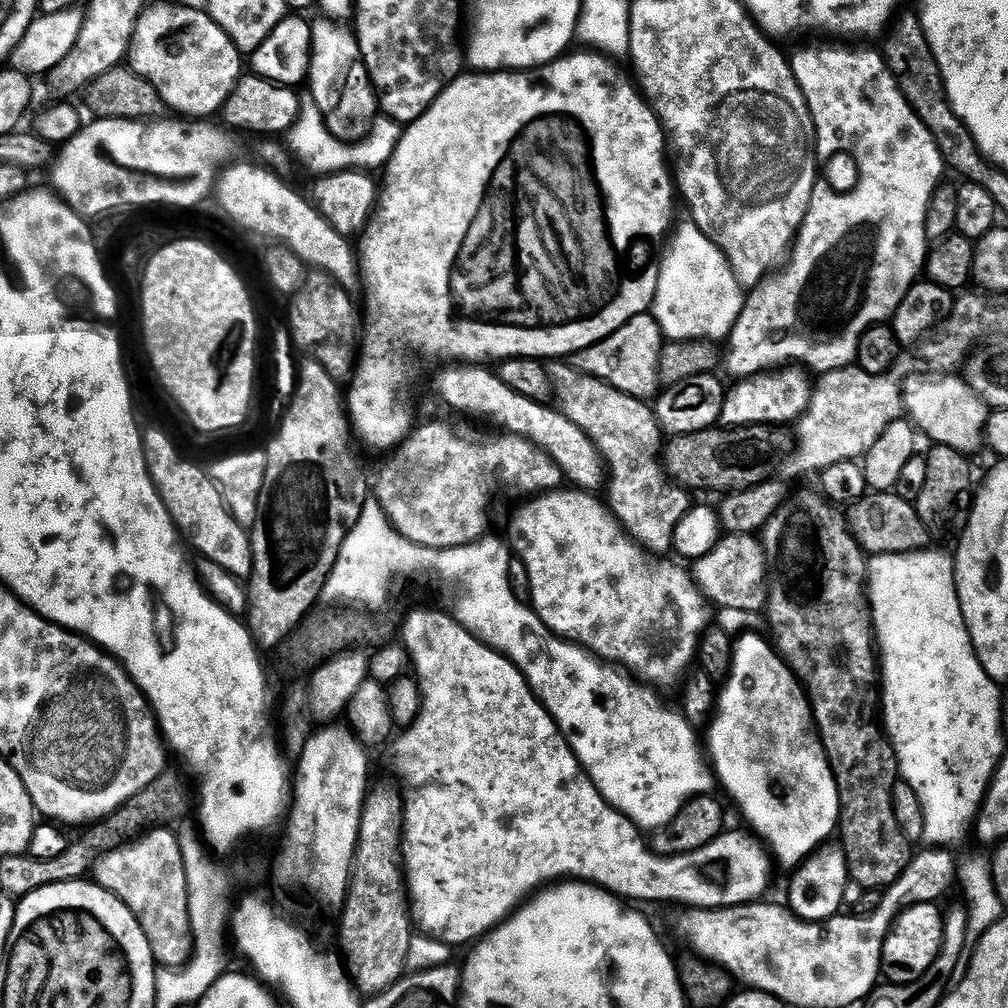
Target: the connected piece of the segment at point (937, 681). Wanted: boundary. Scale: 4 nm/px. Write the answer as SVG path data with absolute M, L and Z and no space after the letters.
M921 550L918 552L903 552L902 554L886 554L885 556L872 556L868 560L868 583L866 591L868 593L868 602L872 610L872 626L874 629L874 639L878 645L878 656L882 661L882 727L888 734L888 739L892 741L892 748L896 752L896 760L900 763L899 775L902 780L911 786L918 796L918 802L921 803L922 814L925 818L924 840L932 846L953 846L958 840L962 839L968 832L968 827L973 827L974 821L979 817L981 808L984 807L984 797L988 794L988 789L992 787L992 778L996 775L996 769L1000 766L1000 761L1005 759L1004 752L1004 736L1000 726L1000 701L1002 693L1000 693L1001 685L990 679L986 674L986 670L980 665L980 659L976 656L976 651L972 645L972 639L968 633L966 622L962 618L962 610L960 609L960 599L958 598L958 590L956 589L956 566L951 555L948 556L944 552L932 552L933 550Z

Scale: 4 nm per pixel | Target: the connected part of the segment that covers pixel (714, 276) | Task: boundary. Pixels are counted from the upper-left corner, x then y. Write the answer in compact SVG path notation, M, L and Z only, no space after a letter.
M685 222L678 228L675 229L676 237L675 232L671 237L668 257L663 257L660 265L651 311L669 341L727 341L742 314L745 289L740 287L722 250L718 250L718 246L714 246L714 242L710 242L696 224Z

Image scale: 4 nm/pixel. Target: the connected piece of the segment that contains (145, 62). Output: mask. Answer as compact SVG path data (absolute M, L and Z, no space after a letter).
M160 6L158 8L147 9L143 15L140 16L139 22L135 26L135 34L132 36L132 44L129 48L129 67L133 72L138 73L140 76L145 76L152 85L159 90L159 96L163 98L165 107L169 109L174 108L180 114L186 114L188 116L200 116L196 118L208 118L204 116L210 116L214 112L219 113L228 101L229 96L232 94L241 76L243 75L244 69L242 69L242 53L234 46L233 40L217 26L215 22L208 16L207 11L198 11L194 8L172 8L170 6Z

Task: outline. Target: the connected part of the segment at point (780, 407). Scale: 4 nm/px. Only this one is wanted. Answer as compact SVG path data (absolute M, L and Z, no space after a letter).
M772 372L741 379L734 388L727 389L720 424L725 428L748 428L752 424L769 426L791 425L812 401L813 385L798 372Z

